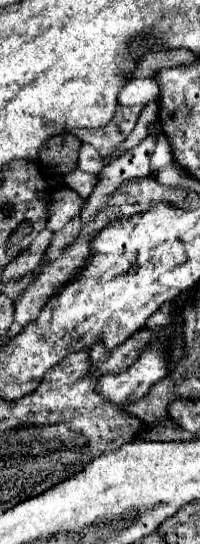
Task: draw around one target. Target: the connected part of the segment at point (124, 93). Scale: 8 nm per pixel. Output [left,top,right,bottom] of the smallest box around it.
[117,78,159,106]

